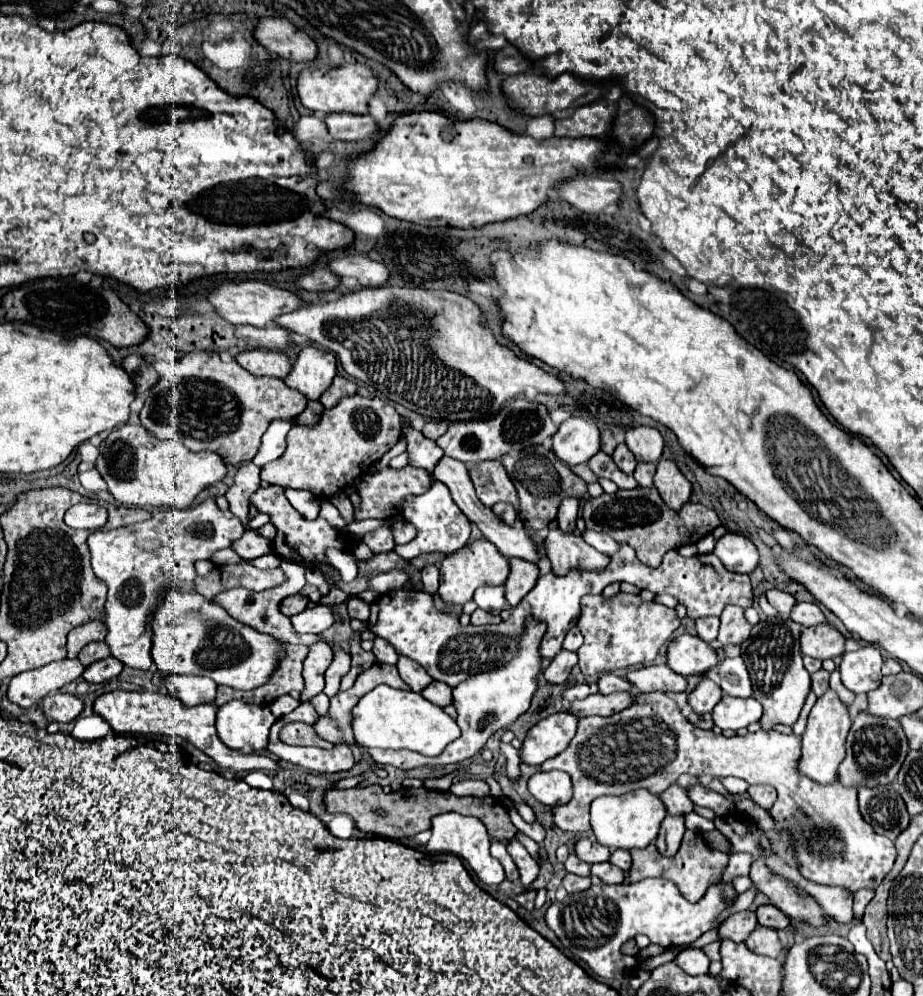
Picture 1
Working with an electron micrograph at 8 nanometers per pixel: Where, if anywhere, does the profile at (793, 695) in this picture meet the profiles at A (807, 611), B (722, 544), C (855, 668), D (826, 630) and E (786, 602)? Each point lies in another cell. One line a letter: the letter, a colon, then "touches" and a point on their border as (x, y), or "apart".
A: touches (795, 621)
B: apart
C: apart
D: touches (800, 642)
E: touches (782, 614)

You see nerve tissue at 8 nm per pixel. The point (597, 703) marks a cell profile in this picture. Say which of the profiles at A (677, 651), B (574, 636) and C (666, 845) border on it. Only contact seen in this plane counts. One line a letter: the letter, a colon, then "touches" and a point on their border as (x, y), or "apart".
A: apart
B: apart
C: apart

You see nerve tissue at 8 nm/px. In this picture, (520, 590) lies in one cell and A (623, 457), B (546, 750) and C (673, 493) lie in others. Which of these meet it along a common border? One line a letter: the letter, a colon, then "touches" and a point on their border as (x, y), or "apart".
A: apart
B: apart
C: apart

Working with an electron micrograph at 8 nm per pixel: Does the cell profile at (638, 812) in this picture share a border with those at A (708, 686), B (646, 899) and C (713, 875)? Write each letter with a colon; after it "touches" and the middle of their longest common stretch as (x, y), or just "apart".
A: apart
B: apart
C: touches (640, 848)

